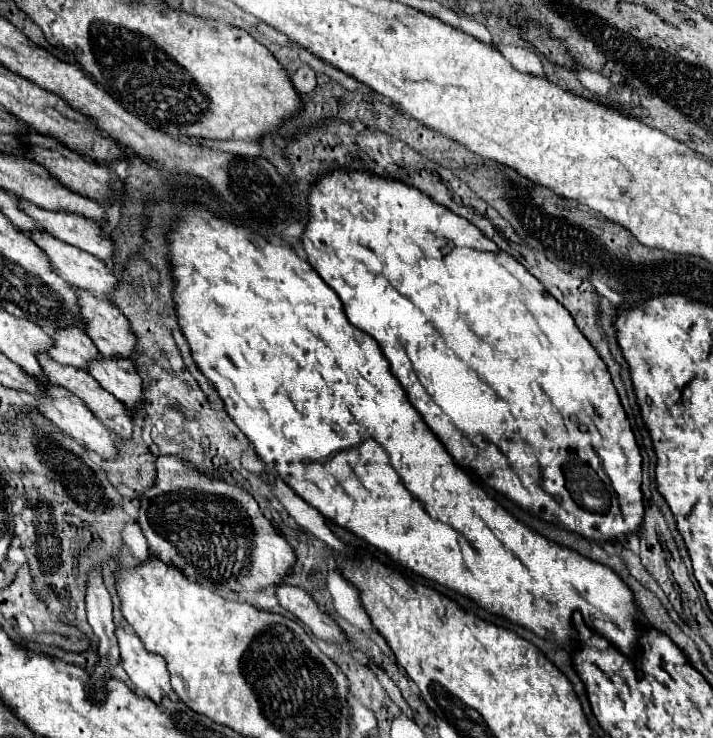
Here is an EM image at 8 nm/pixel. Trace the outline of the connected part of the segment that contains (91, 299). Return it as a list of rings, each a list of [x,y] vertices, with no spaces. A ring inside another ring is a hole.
[[[83,289],[77,291],[81,317],[87,317],[85,333],[93,339],[103,357],[131,357],[137,351],[137,335],[123,313]]]

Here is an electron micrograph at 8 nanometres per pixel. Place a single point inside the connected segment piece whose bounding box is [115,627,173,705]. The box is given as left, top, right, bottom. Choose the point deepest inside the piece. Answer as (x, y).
(148, 672)

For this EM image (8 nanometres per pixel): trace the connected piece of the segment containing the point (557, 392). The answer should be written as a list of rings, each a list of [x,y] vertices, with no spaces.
[[[333,171],[317,181],[311,191],[309,203],[311,219],[301,237],[305,253],[309,255],[309,263],[321,275],[321,279],[339,295],[351,325],[369,333],[379,343],[383,355],[391,363],[391,371],[403,385],[411,405],[421,413],[429,429],[439,437],[439,441],[453,455],[453,459],[461,467],[475,473],[485,487],[505,495],[523,511],[537,515],[541,521],[555,523],[565,531],[581,535],[583,539],[597,543],[625,543],[629,535],[637,535],[645,517],[641,493],[643,459],[639,453],[639,445],[631,431],[621,399],[613,387],[607,365],[601,361],[593,345],[589,345],[585,335],[577,329],[571,313],[567,313],[567,309],[561,307],[555,297],[549,297],[549,293],[541,289],[541,283],[533,275],[529,275],[519,261],[515,261],[511,255],[491,243],[475,225],[437,205],[433,199],[425,197],[425,193],[409,185],[401,185],[401,181],[369,177],[369,173]]]

